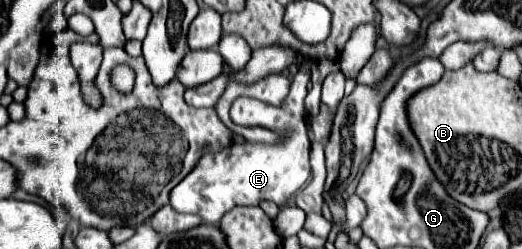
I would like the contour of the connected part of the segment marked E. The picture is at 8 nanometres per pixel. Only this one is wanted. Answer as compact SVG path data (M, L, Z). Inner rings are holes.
M310 61L300 69L290 85L290 93L282 105L268 105L256 99L240 97L232 103L232 119L240 125L260 125L280 135L280 143L262 145L250 141L236 141L220 151L206 151L196 167L186 175L186 181L178 183L170 193L170 205L178 213L194 213L204 219L204 223L218 223L230 209L238 205L260 205L262 201L274 201L276 205L286 205L290 197L308 181L310 177L310 141L304 123L304 97L306 85L310 81Z

